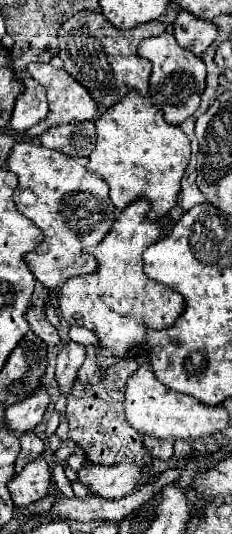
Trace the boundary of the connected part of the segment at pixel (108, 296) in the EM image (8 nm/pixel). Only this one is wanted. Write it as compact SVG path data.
M136 199L124 211L120 211L110 233L98 245L86 249L90 255L96 257L96 263L98 263L96 271L86 275L86 277L68 279L58 291L58 305L62 305L64 319L70 325L78 325L78 327L86 327L86 329L96 331L100 345L102 345L102 351L98 353L100 369L106 369L108 365L112 365L120 357L132 355L132 349L144 347L144 331L148 327L166 329L176 321L176 317L180 317L184 313L184 297L162 283L154 283L142 269L144 267L144 261L142 261L144 249L148 249L152 243L156 243L166 233L166 227L158 219L148 219L150 207L152 207L152 203L148 199L146 201Z

